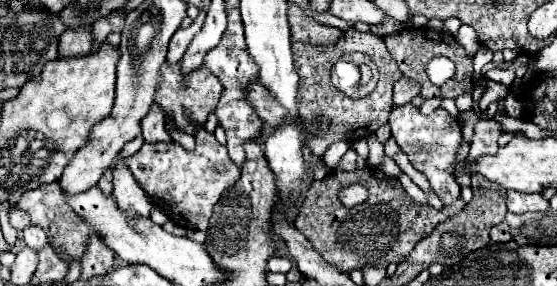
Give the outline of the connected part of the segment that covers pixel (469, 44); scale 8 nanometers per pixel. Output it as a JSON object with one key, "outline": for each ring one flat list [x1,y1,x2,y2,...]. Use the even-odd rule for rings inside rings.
{"outline":[[462,24,455,39,466,51,467,55,474,57,481,45,475,30,468,25]]}

